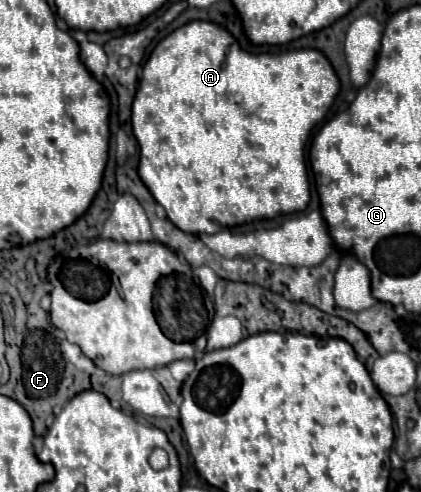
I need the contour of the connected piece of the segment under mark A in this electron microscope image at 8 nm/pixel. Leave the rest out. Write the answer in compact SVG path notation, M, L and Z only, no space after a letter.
M189 22L175 32L171 32L167 38L163 38L151 56L147 58L141 74L141 82L131 106L131 126L133 136L139 144L139 178L149 188L153 198L165 208L167 218L183 232L189 234L215 234L217 230L237 226L255 218L273 218L277 214L293 214L301 212L309 204L309 176L305 166L305 142L309 138L311 128L323 120L329 106L333 104L335 96L339 92L339 80L327 62L327 58L317 50L299 50L299 52L287 52L287 54L251 54L239 48L239 44L233 40L233 36L219 28L213 22Z

